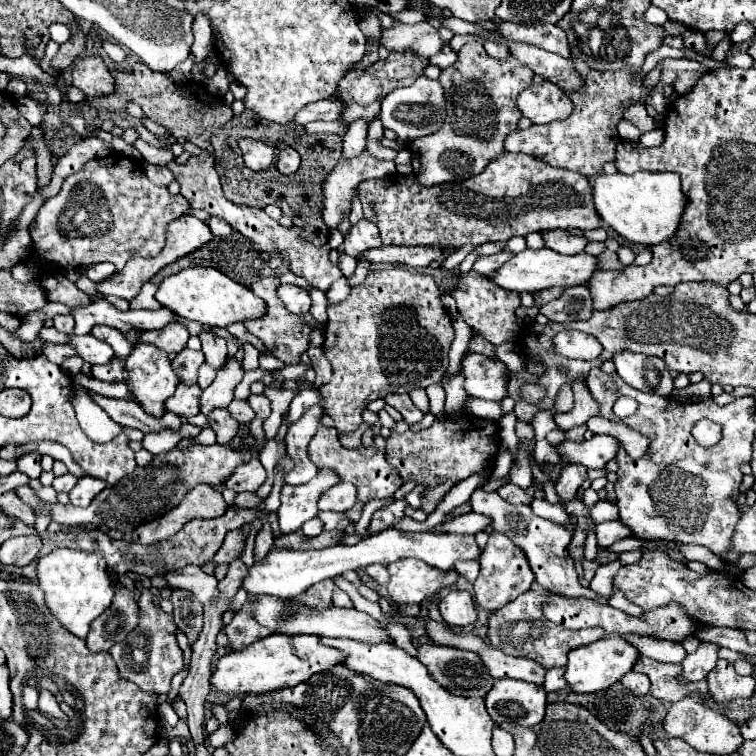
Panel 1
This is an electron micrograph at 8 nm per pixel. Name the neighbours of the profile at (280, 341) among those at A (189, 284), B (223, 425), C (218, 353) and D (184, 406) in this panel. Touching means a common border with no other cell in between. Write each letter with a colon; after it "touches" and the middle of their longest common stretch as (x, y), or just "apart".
A: touches (262, 299)
B: apart
C: apart
D: apart

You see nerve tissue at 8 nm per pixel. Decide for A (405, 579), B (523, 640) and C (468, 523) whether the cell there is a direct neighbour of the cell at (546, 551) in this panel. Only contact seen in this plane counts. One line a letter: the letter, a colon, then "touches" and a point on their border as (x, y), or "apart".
A: apart
B: touches (540, 585)
C: touches (483, 513)

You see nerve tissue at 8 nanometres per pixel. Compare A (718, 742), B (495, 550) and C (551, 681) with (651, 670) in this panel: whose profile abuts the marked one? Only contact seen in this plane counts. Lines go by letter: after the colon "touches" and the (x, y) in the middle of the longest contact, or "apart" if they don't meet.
A: touches (689, 693)
B: apart
C: apart

